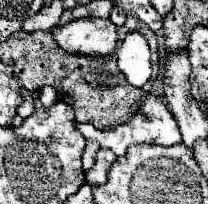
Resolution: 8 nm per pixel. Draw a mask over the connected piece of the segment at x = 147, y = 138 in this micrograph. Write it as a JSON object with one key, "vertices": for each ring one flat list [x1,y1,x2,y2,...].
{"vertices":[[148,97,146,103,140,107,140,111,134,115,132,121,124,123,124,125,118,125,114,129,106,129,106,131,98,131,94,127,88,127,86,131,86,123,76,123,76,127,80,129,82,135,86,135,86,139,94,139,98,141,98,145,102,149,110,149,114,151,118,157,126,155,126,149,130,145,142,145,142,143,156,143,156,145,162,145,162,147,170,147,170,145,178,145,182,143,182,133,178,131,178,123,174,123,174,117,170,115,170,111,166,109,166,105,156,99,156,97]]}

